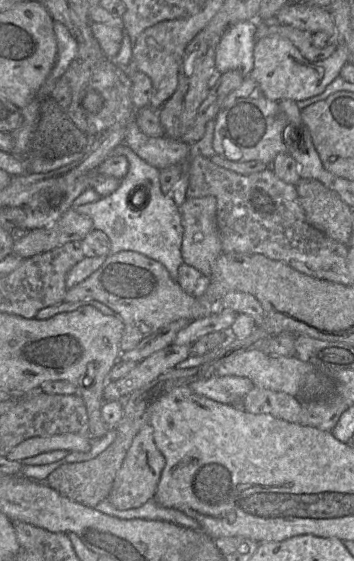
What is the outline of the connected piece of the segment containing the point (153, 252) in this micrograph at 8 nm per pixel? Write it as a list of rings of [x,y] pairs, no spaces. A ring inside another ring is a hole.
[[[127,145],[117,146],[112,155],[123,155],[128,159],[129,169],[127,174],[121,179],[120,186],[111,194],[101,197],[98,201],[83,204],[74,207],[82,215],[88,216],[95,230],[104,232],[110,242],[110,254],[121,251],[133,251],[143,254],[153,260],[160,262],[169,272],[172,279],[177,281],[178,269],[183,262],[181,255],[181,245],[183,241],[183,226],[181,223],[180,207],[178,207],[171,194],[164,194],[160,186],[160,169],[150,165],[140,158]],[[121,218],[125,222],[125,228],[122,233],[116,234],[113,231],[113,223],[116,219]]]

